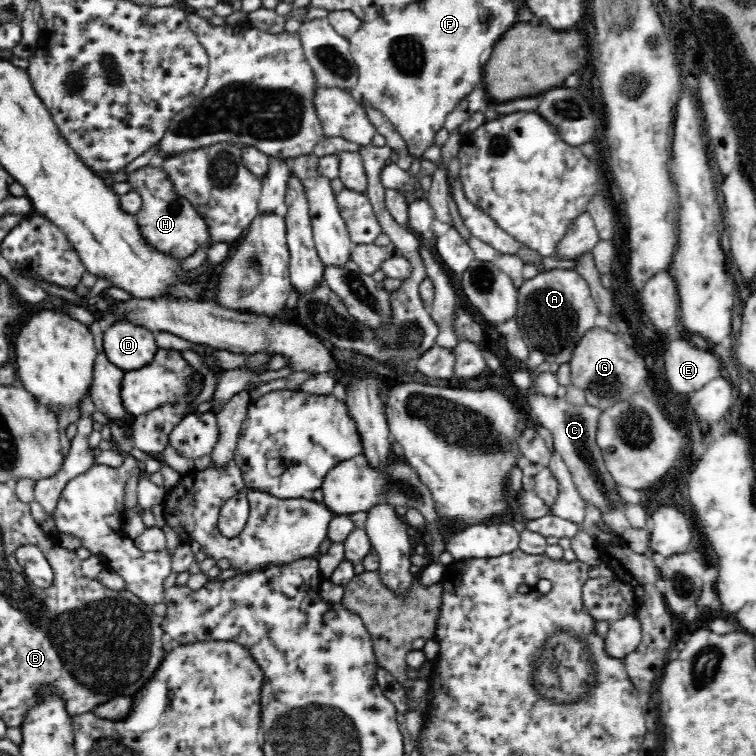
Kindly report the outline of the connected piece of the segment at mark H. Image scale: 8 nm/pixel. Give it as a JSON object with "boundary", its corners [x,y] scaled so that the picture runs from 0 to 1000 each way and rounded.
{"boundary":[[[213,216],[193,217],[167,234],[172,254],[187,261],[187,278],[176,287],[184,311],[212,339],[229,347],[241,347],[265,328],[278,323],[278,302],[270,287],[241,255],[235,255],[229,233]]]}

